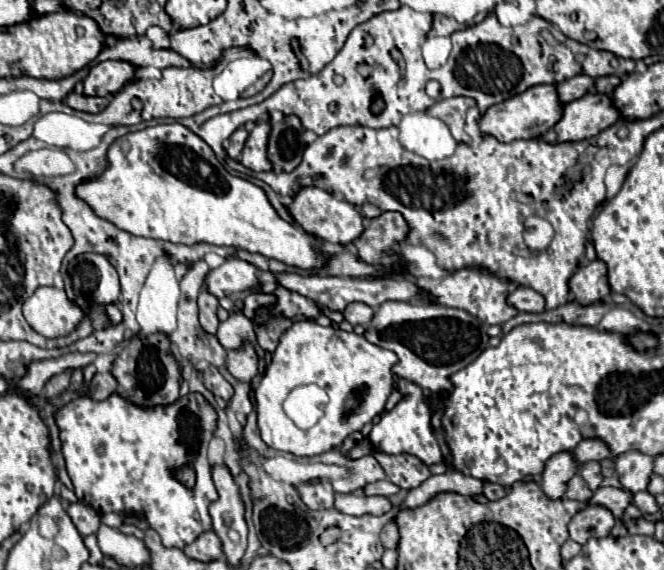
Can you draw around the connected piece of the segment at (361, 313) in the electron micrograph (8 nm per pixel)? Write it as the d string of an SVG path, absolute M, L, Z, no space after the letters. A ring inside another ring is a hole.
M352 302L352 304L348 304L346 308L344 308L344 312L342 312L342 316L354 326L354 324L362 324L362 326L366 326L366 324L370 324L370 316L374 314L374 310L370 308L370 306L366 306L366 304L362 304L362 302Z

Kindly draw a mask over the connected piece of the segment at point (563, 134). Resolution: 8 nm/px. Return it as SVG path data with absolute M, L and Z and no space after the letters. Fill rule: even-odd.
M588 92L586 96L564 106L564 116L554 130L558 134L558 142L586 140L612 126L618 118L620 110L608 94Z

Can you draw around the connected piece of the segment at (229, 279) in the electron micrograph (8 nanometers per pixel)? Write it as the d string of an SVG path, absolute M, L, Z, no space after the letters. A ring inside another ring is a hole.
M226 258L220 268L208 272L204 284L216 298L232 296L238 292L246 294L260 288L258 272L260 270L250 262L244 262L240 258Z

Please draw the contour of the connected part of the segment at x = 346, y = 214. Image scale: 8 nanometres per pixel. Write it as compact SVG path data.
M304 186L298 194L292 196L292 204L288 206L290 216L296 224L300 224L308 234L334 242L334 244L350 244L350 240L356 240L362 234L362 214L346 200L334 198L330 192L318 188L318 186Z

